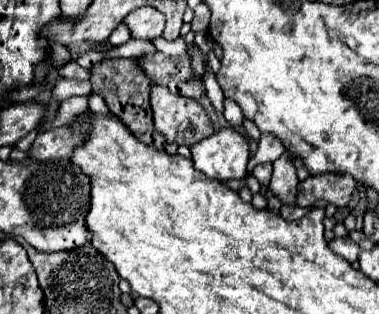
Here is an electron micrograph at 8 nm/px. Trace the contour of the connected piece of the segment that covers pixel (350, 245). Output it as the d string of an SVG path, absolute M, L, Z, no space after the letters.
M344 237L344 239L332 239L330 243L330 249L334 253L338 253L340 257L344 257L348 263L354 263L358 259L358 253L360 253L360 247L350 239L350 237Z

